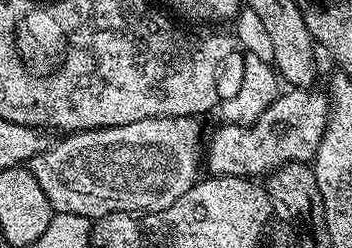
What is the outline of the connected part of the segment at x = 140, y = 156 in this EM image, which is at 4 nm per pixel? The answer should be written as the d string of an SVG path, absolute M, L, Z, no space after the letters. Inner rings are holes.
M164 115L163 117L151 117L143 121L131 121L131 125L119 125L118 127L100 127L94 131L75 131L66 134L61 139L54 142L43 153L39 153L34 159L30 159L27 166L31 174L35 177L35 181L39 181L39 189L43 189L43 193L47 193L47 201L53 206L54 212L57 213L75 213L76 215L85 215L91 221L102 219L105 215L110 215L116 211L127 211L130 213L148 213L150 211L162 211L167 209L175 201L179 201L179 197L183 197L183 193L187 193L187 189L191 189L199 178L199 172L202 170L203 163L197 158L203 155L203 135L201 139L201 123L200 118L191 115Z

